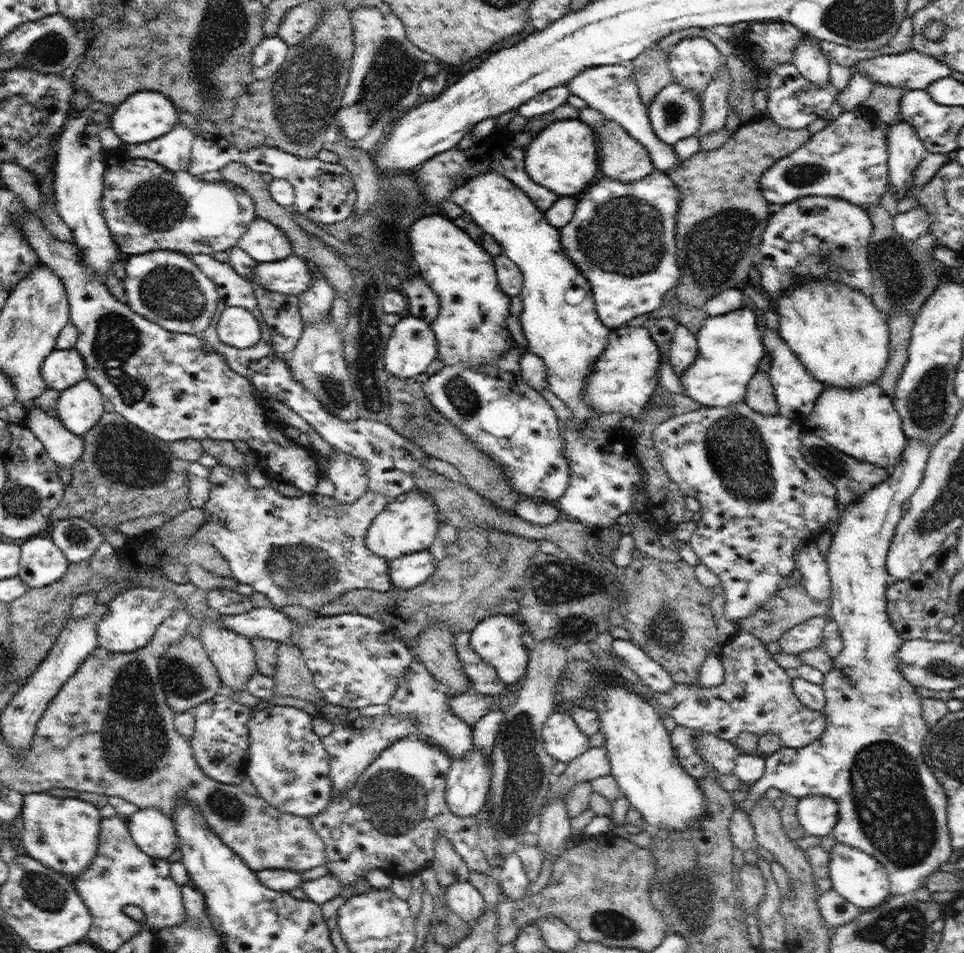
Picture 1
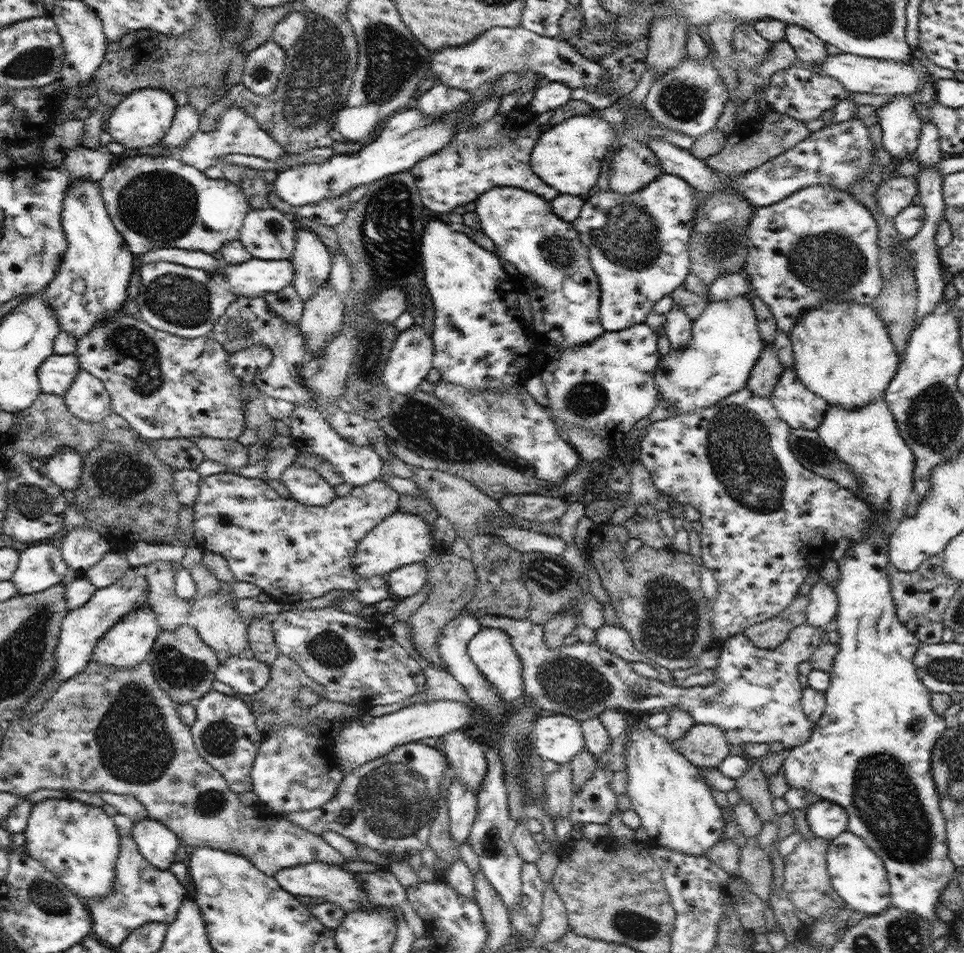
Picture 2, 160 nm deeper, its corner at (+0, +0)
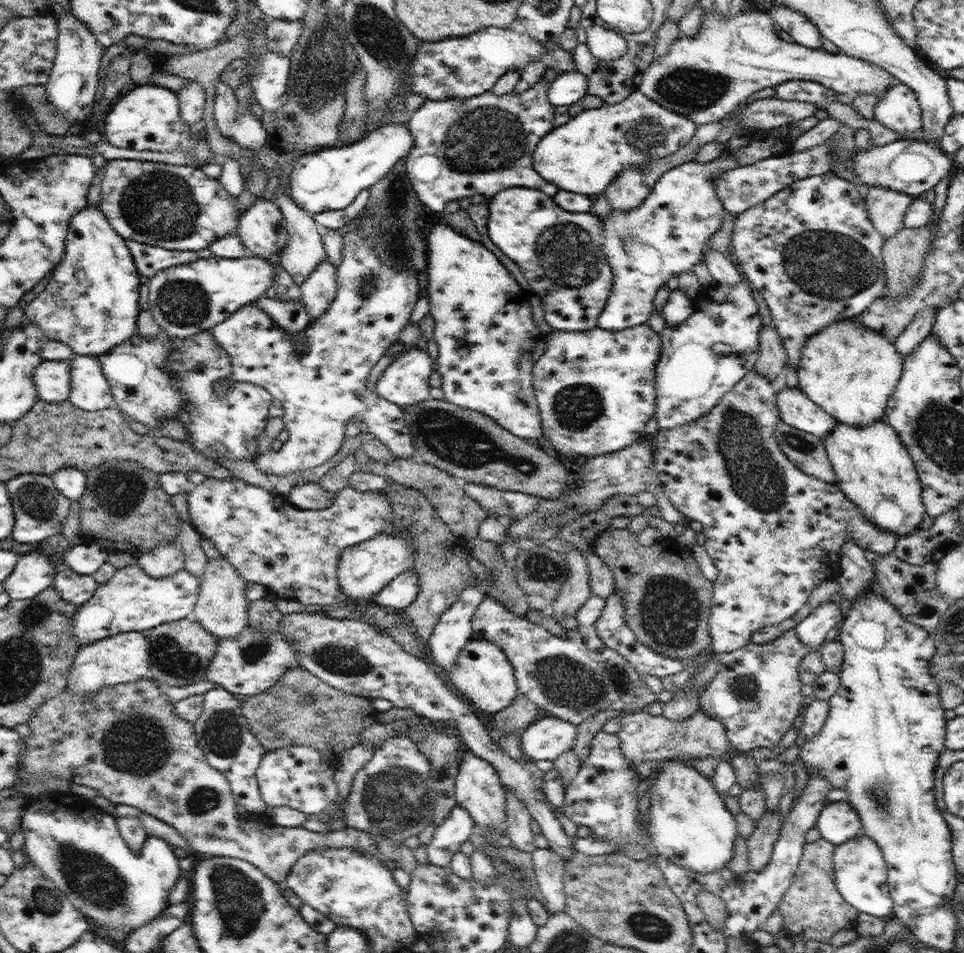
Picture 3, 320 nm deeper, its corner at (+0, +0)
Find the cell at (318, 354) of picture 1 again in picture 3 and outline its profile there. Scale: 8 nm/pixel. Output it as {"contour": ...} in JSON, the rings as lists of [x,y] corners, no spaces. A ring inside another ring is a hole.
{"contour":[[[328,258],[324,259],[299,286],[300,299],[312,322],[317,321],[330,308],[337,286],[337,266],[334,266]]]}

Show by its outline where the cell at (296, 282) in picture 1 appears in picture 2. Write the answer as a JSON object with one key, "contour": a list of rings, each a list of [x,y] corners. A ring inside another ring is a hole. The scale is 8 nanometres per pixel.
{"contour":[[[252,257],[242,264],[231,265],[225,263],[215,275],[210,275],[202,269],[190,268],[173,262],[149,262],[141,265],[137,263],[142,285],[139,286],[140,293],[135,301],[138,303],[139,318],[147,322],[156,330],[165,330],[170,334],[182,338],[196,338],[210,335],[215,327],[216,321],[226,312],[226,309],[235,302],[237,296],[248,298],[263,297],[269,292],[280,292],[288,285],[292,285],[294,267],[291,259],[266,259]]]}

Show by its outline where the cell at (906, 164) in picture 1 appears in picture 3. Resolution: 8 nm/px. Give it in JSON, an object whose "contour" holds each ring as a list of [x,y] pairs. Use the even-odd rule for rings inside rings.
{"contour":[[[904,83],[894,84],[880,97],[874,119],[899,135],[900,140],[922,128],[917,94]]]}

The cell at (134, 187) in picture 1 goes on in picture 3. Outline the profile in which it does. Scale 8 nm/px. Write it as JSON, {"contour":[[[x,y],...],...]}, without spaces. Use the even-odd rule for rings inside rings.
{"contour":[[[114,159],[108,162],[106,172],[104,172],[104,181],[101,186],[101,200],[99,209],[104,213],[112,228],[118,232],[122,239],[136,240],[142,244],[150,244],[150,246],[160,246],[166,250],[194,251],[209,249],[212,242],[216,242],[218,238],[234,235],[234,228],[238,226],[238,218],[241,216],[241,211],[236,206],[237,199],[234,198],[222,185],[220,180],[209,178],[202,168],[197,166],[172,166],[172,164],[162,164],[162,162],[140,162],[138,160],[120,160]]]}

